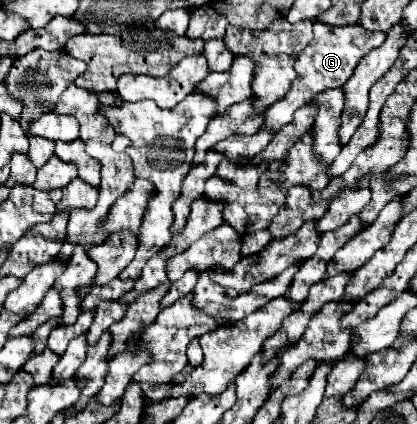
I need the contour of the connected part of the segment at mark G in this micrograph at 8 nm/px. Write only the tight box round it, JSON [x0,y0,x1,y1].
[263,22,385,132]

